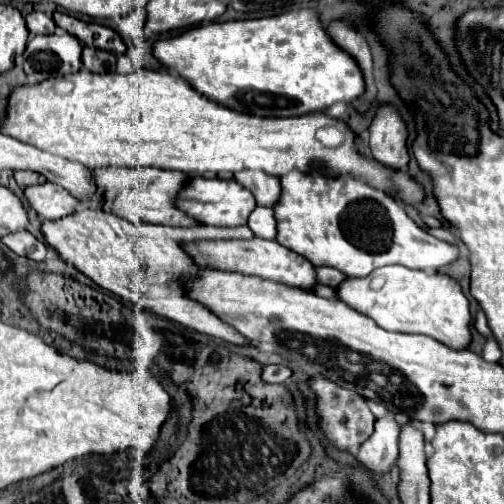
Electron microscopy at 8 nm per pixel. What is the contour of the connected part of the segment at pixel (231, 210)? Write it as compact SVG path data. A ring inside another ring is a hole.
M191 176L189 182L185 182L185 188L179 190L175 206L185 212L189 218L203 226L223 226L223 228L235 228L247 224L249 214L255 210L253 194L237 184L237 180L221 180L221 178L203 178L203 176Z

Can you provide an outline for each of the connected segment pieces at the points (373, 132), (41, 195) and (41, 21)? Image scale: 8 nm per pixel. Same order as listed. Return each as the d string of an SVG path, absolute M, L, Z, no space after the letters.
M385 104L377 108L377 116L369 126L371 156L387 168L407 170L407 126L399 112Z
M53 182L29 186L23 190L23 196L27 198L29 206L37 212L37 216L47 220L57 220L73 214L77 204L77 200L69 192L65 192Z
M31 12L25 18L27 22L27 30L35 36L35 34L53 34L55 32L55 22L43 14L43 12Z

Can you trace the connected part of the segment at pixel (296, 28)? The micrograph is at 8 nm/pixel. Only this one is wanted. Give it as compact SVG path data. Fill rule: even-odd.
M311 8L289 10L279 16L257 20L213 22L197 26L179 36L157 40L153 46L153 56L165 68L175 70L177 76L181 76L205 98L229 110L253 116L303 116L309 112L323 112L337 102L351 104L365 92L363 76L355 60L331 44L325 26L319 22L317 12Z

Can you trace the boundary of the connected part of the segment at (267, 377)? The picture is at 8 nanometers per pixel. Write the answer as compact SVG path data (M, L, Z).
M265 366L263 368L263 380L265 382L271 382L271 384L281 384L281 382L285 382L289 376L291 376L293 372L291 372L291 368L287 368L287 366Z

